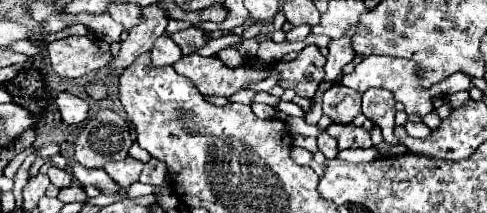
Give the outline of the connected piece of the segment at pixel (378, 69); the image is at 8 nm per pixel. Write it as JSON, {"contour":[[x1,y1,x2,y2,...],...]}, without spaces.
{"contour":[[367,56,363,58,355,70,351,74,343,74,339,84,347,86,347,88,353,88,357,92,365,92,367,88,385,88,389,92,393,92,395,100,401,102,405,106,405,112,407,114,421,114,425,116,427,112,433,110,433,98,441,98,441,96,449,96,453,92,459,92,459,90,469,90,471,88,471,78,469,76,463,76,461,72,455,74,455,76,449,76,447,80,435,84,435,88,429,88,425,90,421,84,419,84,419,76,415,76,415,64,411,64,411,60,403,60,403,58,389,58,389,56]]}

